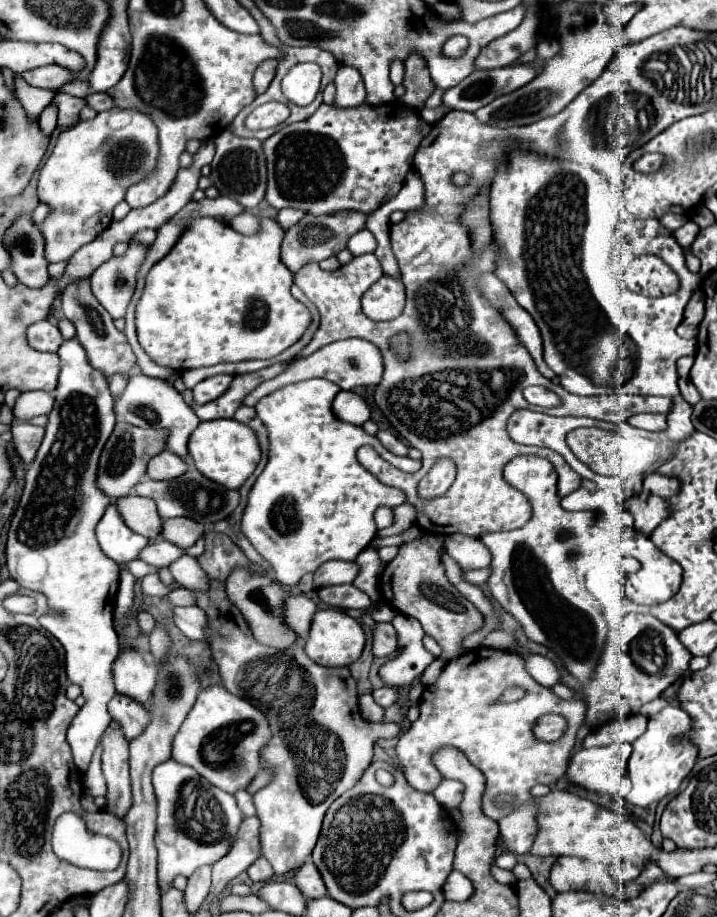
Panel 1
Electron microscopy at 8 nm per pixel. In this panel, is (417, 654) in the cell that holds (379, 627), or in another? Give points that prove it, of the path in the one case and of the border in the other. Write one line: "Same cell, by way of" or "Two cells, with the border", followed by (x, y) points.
Two cells, with the border (388, 659), (393, 657), (393, 655), (395, 655), (398, 649), (397, 634), (395, 633), (394, 627), (391, 623)

